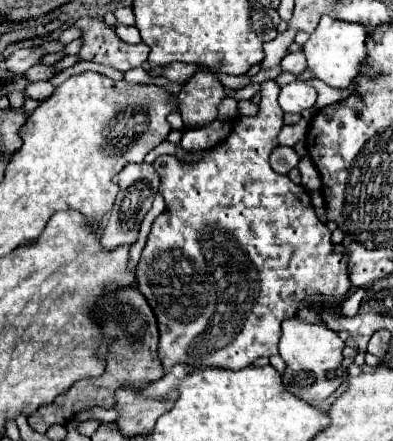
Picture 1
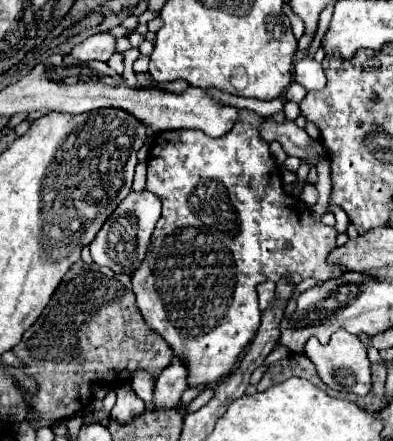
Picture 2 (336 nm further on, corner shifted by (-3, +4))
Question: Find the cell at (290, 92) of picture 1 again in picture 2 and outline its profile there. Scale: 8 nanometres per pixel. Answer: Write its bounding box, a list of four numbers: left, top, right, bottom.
[294,57,326,91]

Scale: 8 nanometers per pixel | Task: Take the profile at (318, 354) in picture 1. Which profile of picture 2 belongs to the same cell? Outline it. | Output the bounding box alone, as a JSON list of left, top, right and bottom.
[304,329,370,395]

